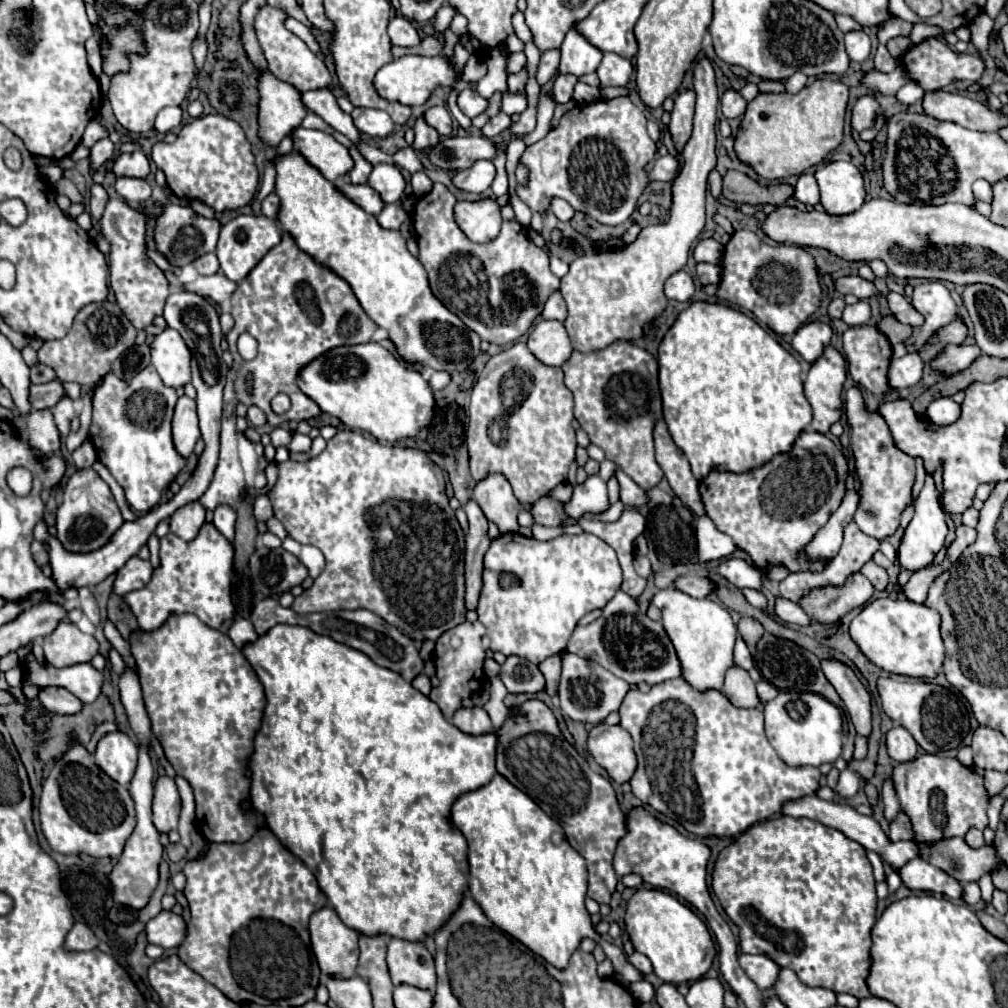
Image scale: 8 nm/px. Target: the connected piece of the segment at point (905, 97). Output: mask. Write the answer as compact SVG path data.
M909 82L909 84L905 84L905 86L897 92L897 98L899 98L899 102L911 106L911 104L915 104L923 94L925 94L925 92L923 92L921 86L917 86L917 82Z

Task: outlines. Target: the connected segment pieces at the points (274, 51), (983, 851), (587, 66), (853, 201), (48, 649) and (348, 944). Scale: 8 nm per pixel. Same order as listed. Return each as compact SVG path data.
M263 6L255 18L257 38L265 52L271 72L279 80L293 84L299 92L327 88L331 84L331 72L327 70L325 64L321 64L319 58L315 58L315 54L307 48L307 44L299 36L295 36L291 30L285 28L285 20L287 20L287 12L281 8L275 8L275 6Z
M963 838L939 840L933 846L921 844L921 858L945 870L961 884L979 880L983 874L991 872L999 864L993 846L983 846L973 850L967 846Z
M569 30L561 44L561 64L559 72L561 74L573 74L573 76L583 76L591 74L597 70L599 62L603 58L603 52L591 46L577 30Z
M829 162L815 170L821 204L829 214L851 214L867 200L865 180L851 162Z
M63 620L43 642L45 658L55 668L65 668L81 662L91 662L99 652L99 644L93 636L81 632L69 620Z
M321 908L311 916L309 922L311 948L321 968L321 974L333 978L351 978L355 976L359 946L359 934L353 928L347 928L335 910Z

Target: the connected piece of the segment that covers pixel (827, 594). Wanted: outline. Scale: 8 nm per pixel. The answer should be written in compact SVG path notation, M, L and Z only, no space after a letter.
M855 572L843 586L813 590L801 600L801 608L819 624L831 624L837 622L851 608L867 604L873 594L873 584L861 572Z

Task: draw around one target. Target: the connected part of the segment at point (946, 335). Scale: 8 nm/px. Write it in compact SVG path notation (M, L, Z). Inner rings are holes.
M957 316L951 324L943 326L929 338L929 342L919 350L919 356L923 358L923 362L929 362L945 344L963 344L965 338L967 338L967 326L963 318Z

